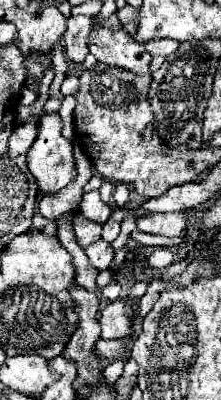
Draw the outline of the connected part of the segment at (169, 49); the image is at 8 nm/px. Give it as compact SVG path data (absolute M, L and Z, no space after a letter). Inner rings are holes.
M155 39L145 43L145 49L151 53L151 57L167 57L171 53L175 53L175 49L179 47L179 41L175 39Z

